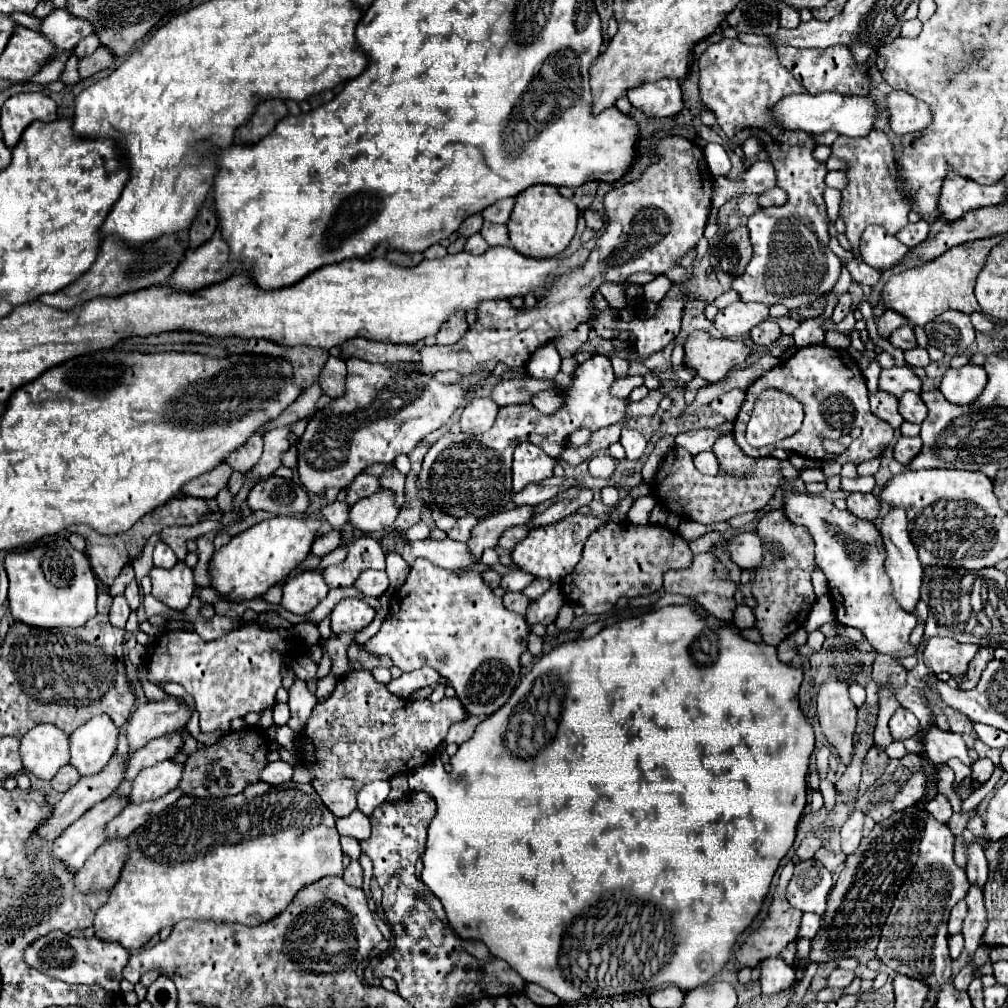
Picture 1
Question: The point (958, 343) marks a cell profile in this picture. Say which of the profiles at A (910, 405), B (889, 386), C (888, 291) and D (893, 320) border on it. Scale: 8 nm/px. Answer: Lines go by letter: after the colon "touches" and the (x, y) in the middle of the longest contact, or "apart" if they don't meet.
A: apart
B: apart
C: touches (944, 311)
D: apart

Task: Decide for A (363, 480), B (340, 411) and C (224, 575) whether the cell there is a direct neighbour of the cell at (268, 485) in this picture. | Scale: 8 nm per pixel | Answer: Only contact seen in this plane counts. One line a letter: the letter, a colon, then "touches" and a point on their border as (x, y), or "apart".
A: apart
B: touches (303, 486)
C: touches (287, 515)

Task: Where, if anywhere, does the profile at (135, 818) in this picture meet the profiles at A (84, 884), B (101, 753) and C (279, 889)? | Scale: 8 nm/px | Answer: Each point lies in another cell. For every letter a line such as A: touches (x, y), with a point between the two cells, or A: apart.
A: touches (115, 839)
B: apart
C: touches (151, 816)

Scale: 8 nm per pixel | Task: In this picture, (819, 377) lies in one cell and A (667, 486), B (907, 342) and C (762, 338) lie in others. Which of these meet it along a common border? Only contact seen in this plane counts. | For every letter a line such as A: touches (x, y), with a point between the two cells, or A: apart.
A: touches (734, 439)
B: apart
C: apart

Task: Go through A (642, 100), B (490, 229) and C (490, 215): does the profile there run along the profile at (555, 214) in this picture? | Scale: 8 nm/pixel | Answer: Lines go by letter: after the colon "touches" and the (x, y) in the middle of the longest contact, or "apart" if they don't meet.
A: apart
B: touches (508, 234)
C: touches (511, 210)

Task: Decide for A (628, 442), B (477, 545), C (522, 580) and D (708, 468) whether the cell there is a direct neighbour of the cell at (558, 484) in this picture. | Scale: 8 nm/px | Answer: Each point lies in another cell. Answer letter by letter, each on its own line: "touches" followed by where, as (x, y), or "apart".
A: apart
B: touches (524, 505)
C: apart
D: apart

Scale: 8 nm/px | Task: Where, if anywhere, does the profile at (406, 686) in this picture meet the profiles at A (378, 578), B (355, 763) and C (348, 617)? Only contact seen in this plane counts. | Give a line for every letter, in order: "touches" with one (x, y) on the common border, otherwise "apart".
A: apart
B: touches (395, 694)
C: apart

